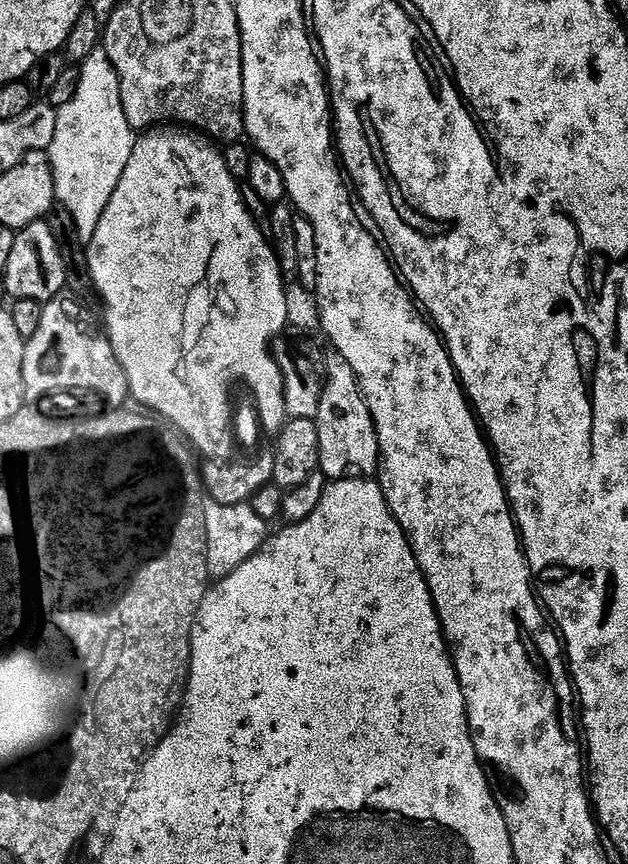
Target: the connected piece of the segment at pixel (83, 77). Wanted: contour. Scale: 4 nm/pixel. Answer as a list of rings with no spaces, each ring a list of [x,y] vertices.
[[[103,50],[92,52],[80,68],[80,81],[76,93],[58,108],[57,128],[47,148],[52,163],[52,177],[57,201],[72,215],[76,232],[84,242],[91,240],[100,215],[124,173],[126,162],[137,142],[134,130],[128,125],[120,101],[118,74]]]

